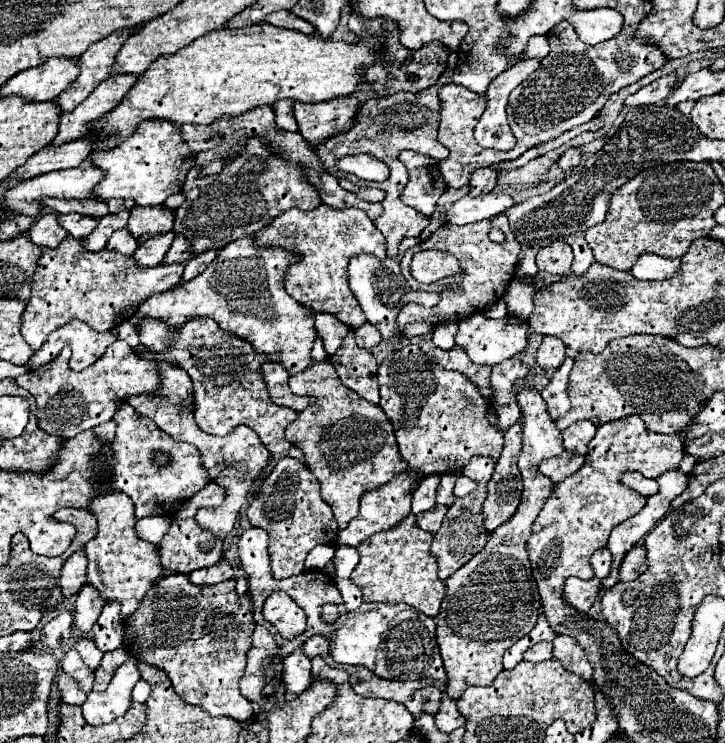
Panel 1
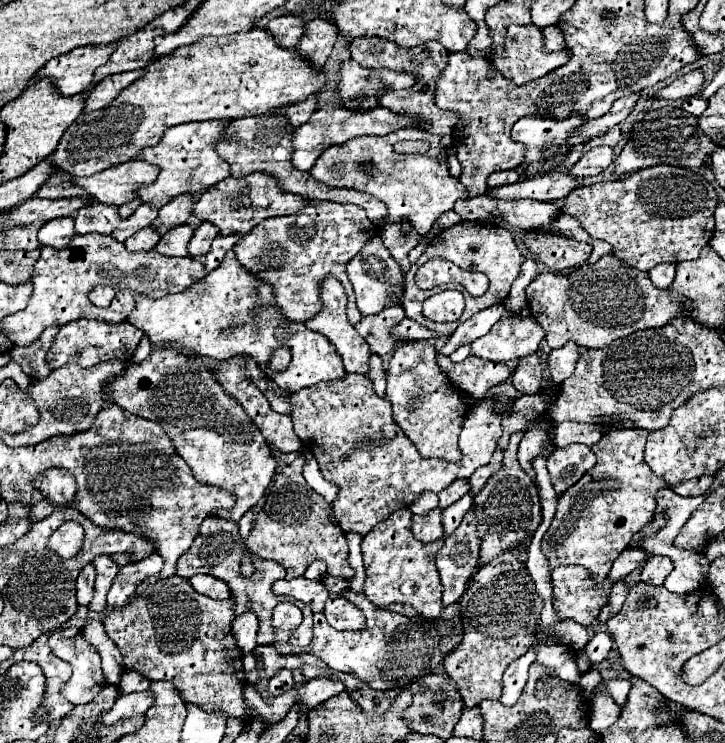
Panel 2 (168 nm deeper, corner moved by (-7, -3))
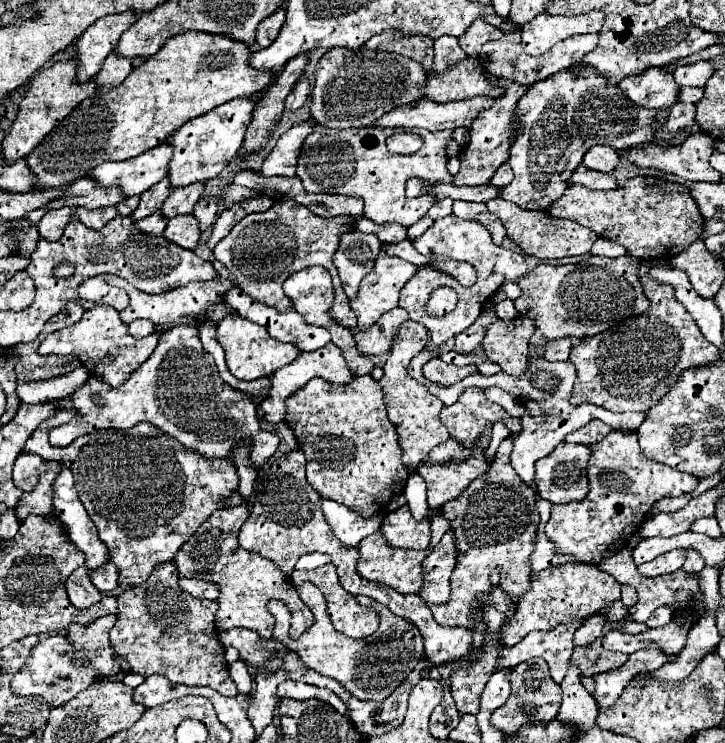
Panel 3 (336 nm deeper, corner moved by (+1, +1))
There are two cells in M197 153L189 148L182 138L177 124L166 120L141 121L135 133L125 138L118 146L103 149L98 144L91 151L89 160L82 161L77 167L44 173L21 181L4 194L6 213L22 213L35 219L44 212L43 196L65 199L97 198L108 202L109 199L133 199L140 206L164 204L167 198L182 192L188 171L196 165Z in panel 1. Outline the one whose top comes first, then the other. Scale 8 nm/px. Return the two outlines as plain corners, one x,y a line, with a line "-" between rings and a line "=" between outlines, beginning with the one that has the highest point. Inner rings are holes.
166,120
141,121
135,133
118,146
103,149
98,144
91,151
89,161
105,172
94,190
95,198
104,202
114,198
133,199
140,206
164,204
171,195
182,192
188,171
196,165
196,156
182,138
177,124
=
85,160
77,167
52,171
38,177
31,177
31,179
26,181
21,181
16,186
13,186
12,189
8,189
1,201
6,201
6,209
8,209
6,213
22,213
25,216
32,216
37,219
45,210
42,202
43,196
80,200
95,198
94,190
96,190
98,183
104,179
104,176
104,169
92,164
92,161

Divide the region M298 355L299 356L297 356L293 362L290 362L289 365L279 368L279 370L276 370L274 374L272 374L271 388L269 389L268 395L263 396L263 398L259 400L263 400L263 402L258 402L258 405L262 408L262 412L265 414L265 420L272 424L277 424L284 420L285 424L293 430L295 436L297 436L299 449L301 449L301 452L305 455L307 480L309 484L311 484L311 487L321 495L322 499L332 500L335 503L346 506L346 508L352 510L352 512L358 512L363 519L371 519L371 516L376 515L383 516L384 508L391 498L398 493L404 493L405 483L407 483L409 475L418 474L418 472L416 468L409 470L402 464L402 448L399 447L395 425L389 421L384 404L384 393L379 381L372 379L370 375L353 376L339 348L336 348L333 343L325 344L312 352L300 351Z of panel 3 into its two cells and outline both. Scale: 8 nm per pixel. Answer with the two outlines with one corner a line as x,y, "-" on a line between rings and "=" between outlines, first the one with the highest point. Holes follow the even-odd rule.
328,343
312,352
300,351
297,358
290,362
289,365
283,366
272,374
271,388
268,395
263,396
258,402
265,414
265,420
272,424
277,424
284,420
287,414
287,400
289,397
294,396
300,388
314,378
319,378
327,381
327,383
347,385
354,380
351,369
348,367
347,362
343,359
343,355
336,348
333,343
=
370,375
354,376
354,380
347,385
314,378
289,397
286,403
284,422
297,436
299,449
306,459
307,480
322,499
346,506
352,512
358,512
363,519
383,516
391,498
404,493
409,475
418,474
416,468
409,470
402,464
402,448
399,447
395,425
391,424
386,412
383,389
379,381

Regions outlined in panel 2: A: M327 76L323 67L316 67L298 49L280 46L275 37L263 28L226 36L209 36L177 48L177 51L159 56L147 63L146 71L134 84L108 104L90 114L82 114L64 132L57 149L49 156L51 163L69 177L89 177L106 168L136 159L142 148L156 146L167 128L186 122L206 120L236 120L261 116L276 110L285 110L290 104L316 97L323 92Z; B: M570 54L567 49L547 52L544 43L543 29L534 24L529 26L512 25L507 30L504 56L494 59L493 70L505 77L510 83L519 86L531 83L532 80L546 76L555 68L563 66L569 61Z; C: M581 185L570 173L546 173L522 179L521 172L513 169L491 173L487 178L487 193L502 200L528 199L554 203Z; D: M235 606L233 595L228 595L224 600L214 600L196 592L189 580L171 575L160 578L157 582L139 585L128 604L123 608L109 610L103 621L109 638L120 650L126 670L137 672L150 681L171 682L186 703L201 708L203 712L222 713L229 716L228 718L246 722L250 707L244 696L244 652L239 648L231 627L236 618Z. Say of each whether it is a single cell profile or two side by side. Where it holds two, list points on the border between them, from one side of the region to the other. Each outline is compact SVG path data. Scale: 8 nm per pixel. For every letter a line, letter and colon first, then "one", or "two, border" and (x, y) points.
A: one
B: one
C: two, border (520, 179), (510, 184), (491, 188), (488, 191)
D: one

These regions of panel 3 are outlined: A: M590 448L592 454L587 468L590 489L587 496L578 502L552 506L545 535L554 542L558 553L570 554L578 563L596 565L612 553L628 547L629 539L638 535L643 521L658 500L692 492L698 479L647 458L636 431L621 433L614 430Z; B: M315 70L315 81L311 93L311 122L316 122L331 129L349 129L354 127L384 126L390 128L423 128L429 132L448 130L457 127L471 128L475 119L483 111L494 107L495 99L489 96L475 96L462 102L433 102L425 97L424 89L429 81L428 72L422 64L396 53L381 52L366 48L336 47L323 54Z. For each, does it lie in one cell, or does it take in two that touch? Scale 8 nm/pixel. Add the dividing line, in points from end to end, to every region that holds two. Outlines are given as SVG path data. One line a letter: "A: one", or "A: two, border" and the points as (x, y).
A: one
B: two, border (423, 96), (413, 106), (395, 107), (384, 114), (376, 124)

